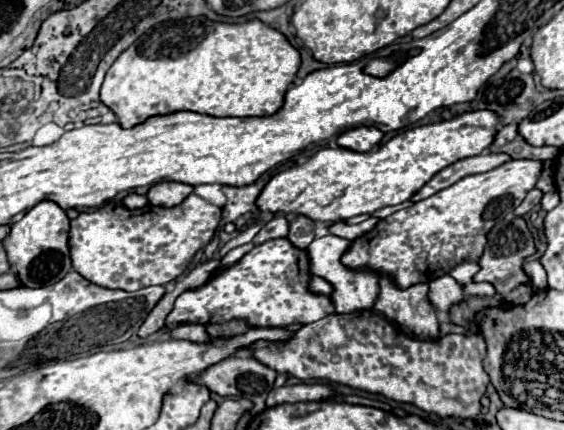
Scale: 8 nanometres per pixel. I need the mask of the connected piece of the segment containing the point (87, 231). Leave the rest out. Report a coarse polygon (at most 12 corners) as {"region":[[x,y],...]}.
{"region":[[107,203],[71,221],[73,269],[105,289],[175,281],[221,209]]}

